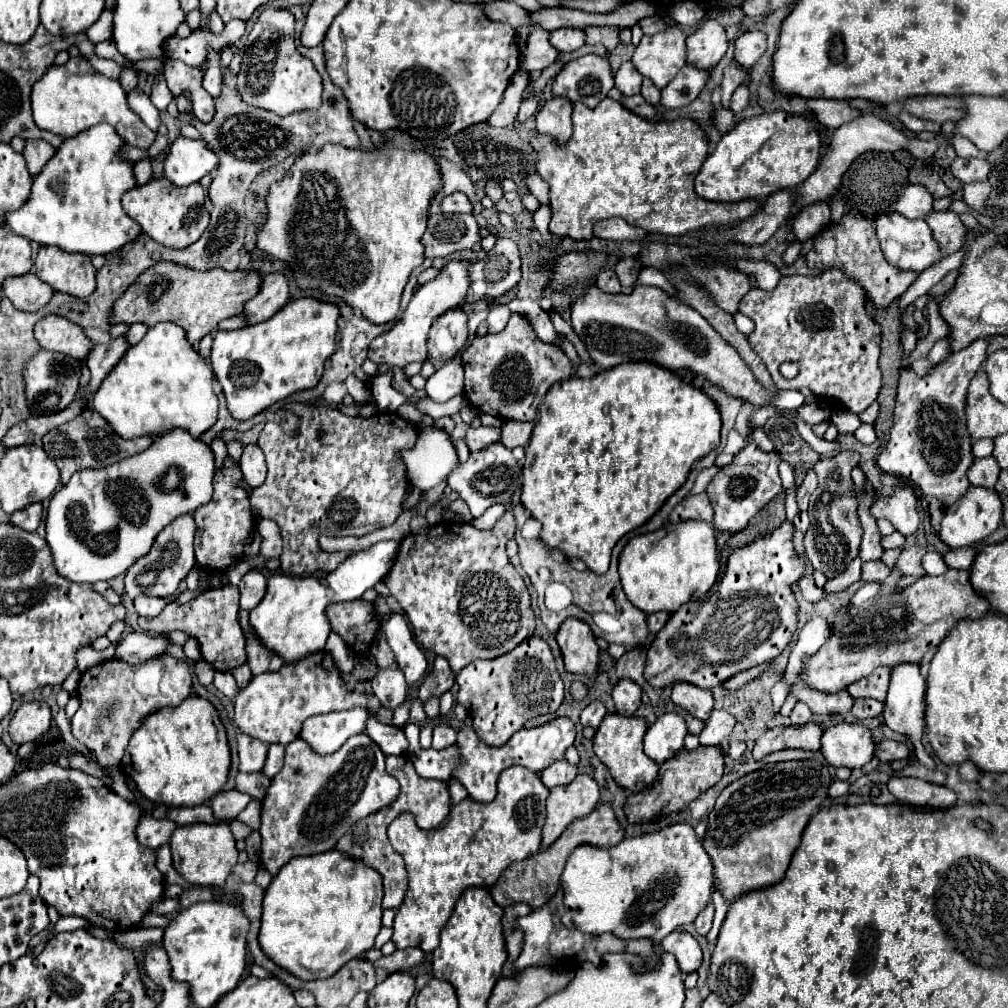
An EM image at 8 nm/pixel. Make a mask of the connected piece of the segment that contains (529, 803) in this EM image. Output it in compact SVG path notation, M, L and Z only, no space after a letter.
M512 766L500 774L498 794L492 804L478 804L466 798L456 804L446 822L434 830L420 830L410 814L398 816L388 828L388 838L394 850L404 858L408 870L408 892L396 910L392 934L396 948L404 950L412 946L426 954L434 952L440 944L440 930L448 922L456 900L466 888L490 888L504 868L512 862L526 860L540 850L542 826L542 844L548 848L572 820L588 816L596 808L598 798L598 784L586 774L576 776L574 782L564 788L558 786L550 790L548 796L548 788L536 772Z

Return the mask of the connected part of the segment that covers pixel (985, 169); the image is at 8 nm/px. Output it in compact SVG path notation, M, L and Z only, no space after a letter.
M980 154L978 158L954 158L954 162L950 164L950 172L964 186L970 182L986 180L990 172L990 164L986 162L984 154Z

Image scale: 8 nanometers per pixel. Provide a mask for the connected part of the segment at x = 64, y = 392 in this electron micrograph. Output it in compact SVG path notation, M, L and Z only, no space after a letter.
M40 350L26 366L24 372L24 380L26 380L26 396L28 396L28 406L34 414L56 414L60 410L64 410L78 392L78 382L80 382L80 368L82 362L56 354L56 352L48 352L48 350Z

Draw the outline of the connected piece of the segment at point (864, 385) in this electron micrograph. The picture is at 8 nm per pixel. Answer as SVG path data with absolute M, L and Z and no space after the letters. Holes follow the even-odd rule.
M830 268L818 276L784 276L772 292L752 288L742 298L740 312L754 322L754 330L746 338L752 350L758 352L758 356L766 364L772 382L778 388L796 390L806 386L812 390L814 396L820 396L820 400L844 406L854 414L864 412L876 400L880 390L880 328L866 310L862 288L854 280L848 280L840 270ZM786 360L794 360L800 364L800 374L792 380L782 378L782 374L778 372L778 366Z

